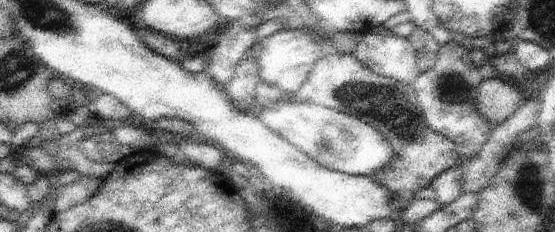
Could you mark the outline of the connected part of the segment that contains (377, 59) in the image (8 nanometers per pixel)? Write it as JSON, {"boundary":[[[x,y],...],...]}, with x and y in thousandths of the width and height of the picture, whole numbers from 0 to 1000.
{"boundary":[[[692,103],[659,134],[638,246],[667,310],[697,328],[732,371],[742,371],[759,323],[750,220],[739,177],[710,155]]]}

